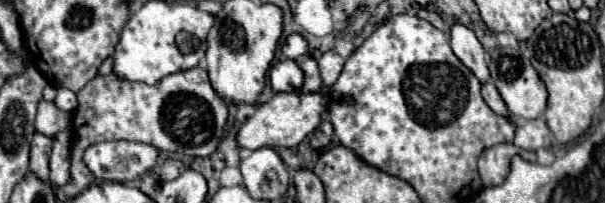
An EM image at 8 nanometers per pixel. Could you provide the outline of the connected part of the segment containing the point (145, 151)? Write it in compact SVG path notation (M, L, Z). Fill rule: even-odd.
M107 141L85 149L83 161L103 181L131 181L157 165L159 151L145 143Z

